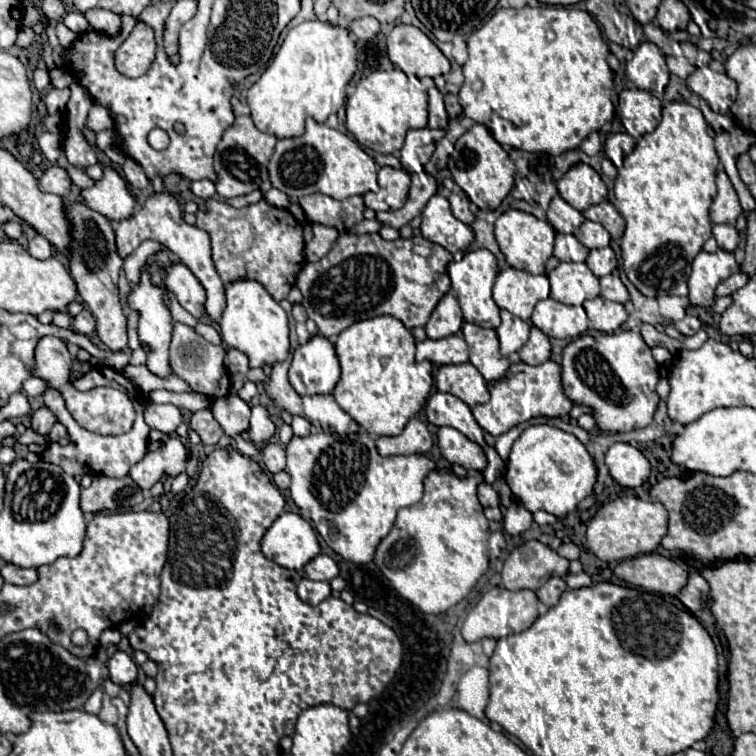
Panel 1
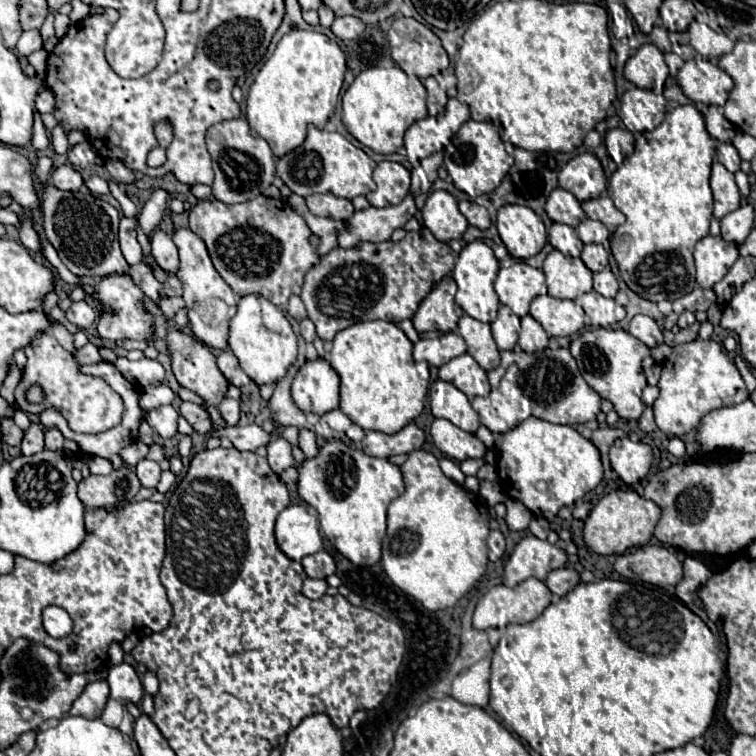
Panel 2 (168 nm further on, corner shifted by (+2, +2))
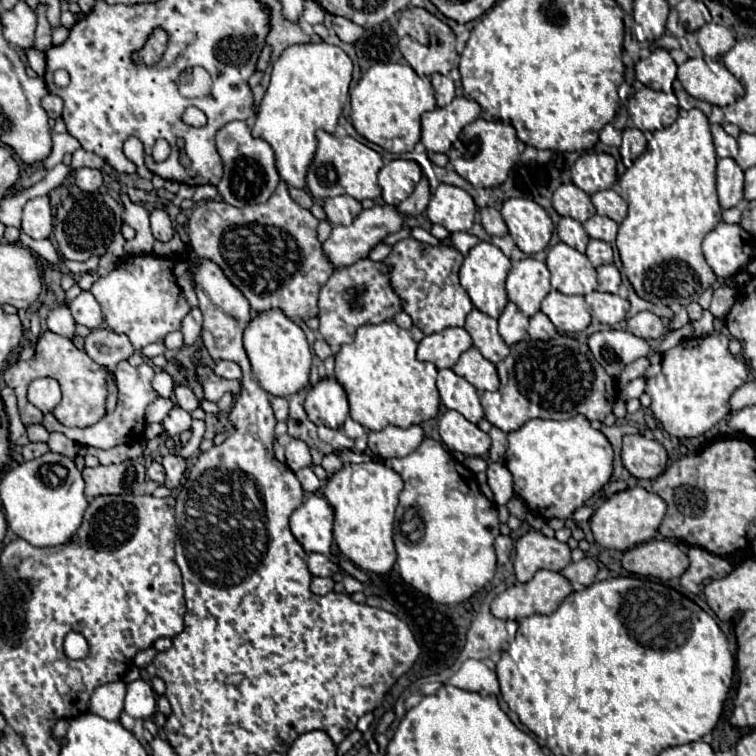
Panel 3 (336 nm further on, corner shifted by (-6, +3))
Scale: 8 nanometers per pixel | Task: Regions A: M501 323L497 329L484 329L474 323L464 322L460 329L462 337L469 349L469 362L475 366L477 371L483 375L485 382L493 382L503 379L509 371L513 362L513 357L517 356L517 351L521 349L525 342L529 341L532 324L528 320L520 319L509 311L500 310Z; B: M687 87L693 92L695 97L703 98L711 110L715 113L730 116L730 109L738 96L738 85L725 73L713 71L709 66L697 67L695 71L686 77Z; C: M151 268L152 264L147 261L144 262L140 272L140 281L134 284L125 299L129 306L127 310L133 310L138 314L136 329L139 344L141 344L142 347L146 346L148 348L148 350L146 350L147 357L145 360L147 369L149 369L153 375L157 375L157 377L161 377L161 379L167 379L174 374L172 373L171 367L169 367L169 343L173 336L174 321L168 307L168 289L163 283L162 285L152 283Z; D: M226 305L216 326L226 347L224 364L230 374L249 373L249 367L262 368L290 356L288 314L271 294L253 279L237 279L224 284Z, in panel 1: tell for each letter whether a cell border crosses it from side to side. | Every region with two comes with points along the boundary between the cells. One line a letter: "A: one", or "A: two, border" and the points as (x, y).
A: two, border (495, 329), (499, 350), (511, 358)
B: one
C: one
D: two, border (226, 347), (234, 347), (241, 350), (248, 357), (248, 364), (250, 366)

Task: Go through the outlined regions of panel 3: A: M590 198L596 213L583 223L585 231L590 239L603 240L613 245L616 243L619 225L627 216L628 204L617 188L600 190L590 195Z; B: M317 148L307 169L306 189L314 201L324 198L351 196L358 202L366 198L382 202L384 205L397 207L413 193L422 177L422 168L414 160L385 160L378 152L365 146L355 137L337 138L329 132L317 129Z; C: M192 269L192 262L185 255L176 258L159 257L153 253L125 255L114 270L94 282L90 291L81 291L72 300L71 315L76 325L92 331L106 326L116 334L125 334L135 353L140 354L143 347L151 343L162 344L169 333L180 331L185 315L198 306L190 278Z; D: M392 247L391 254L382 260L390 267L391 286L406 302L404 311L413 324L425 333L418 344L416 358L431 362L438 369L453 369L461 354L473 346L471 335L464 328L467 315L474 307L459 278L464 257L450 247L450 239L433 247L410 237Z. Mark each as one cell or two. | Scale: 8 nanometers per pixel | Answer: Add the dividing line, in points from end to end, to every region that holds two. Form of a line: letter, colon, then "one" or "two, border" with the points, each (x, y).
A: two, border (595, 213), (610, 217), (618, 225)
B: two, border (389, 159), (377, 174), (381, 201)
C: two, border (90, 290), (90, 293), (101, 308), (104, 325)
D: two, border (463, 327), (445, 327), (425, 335)

